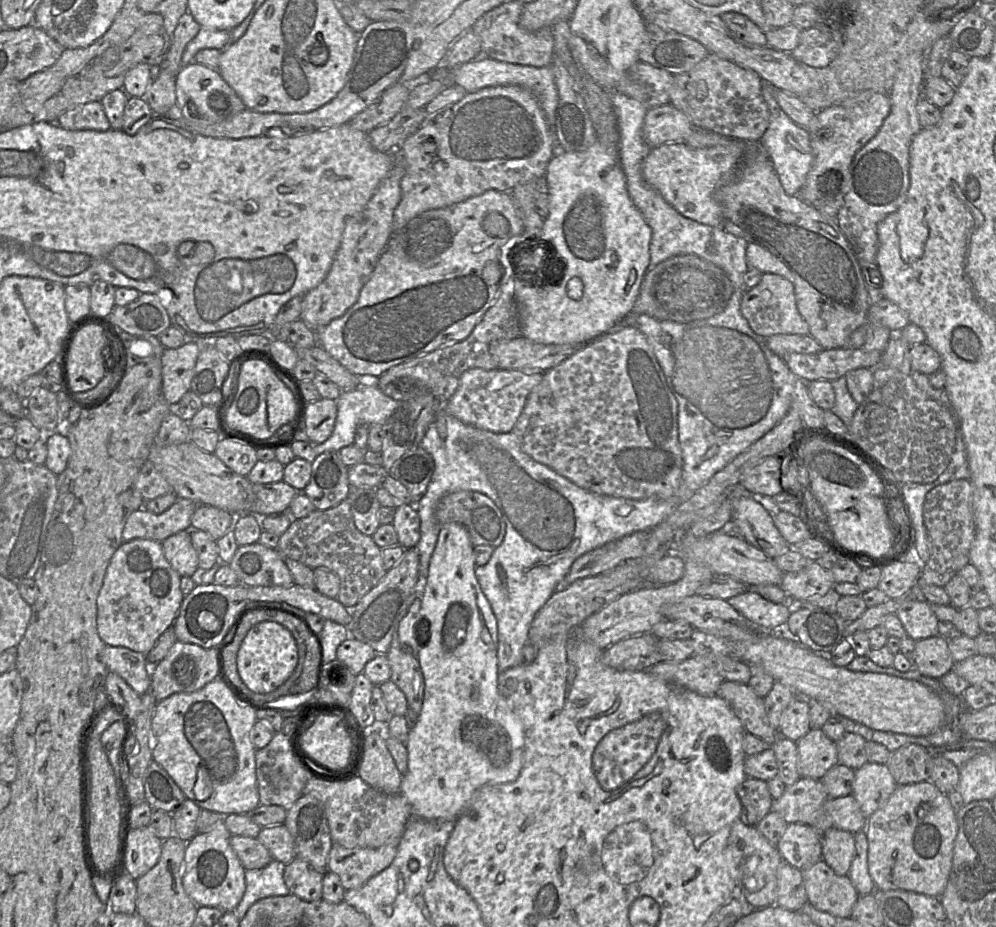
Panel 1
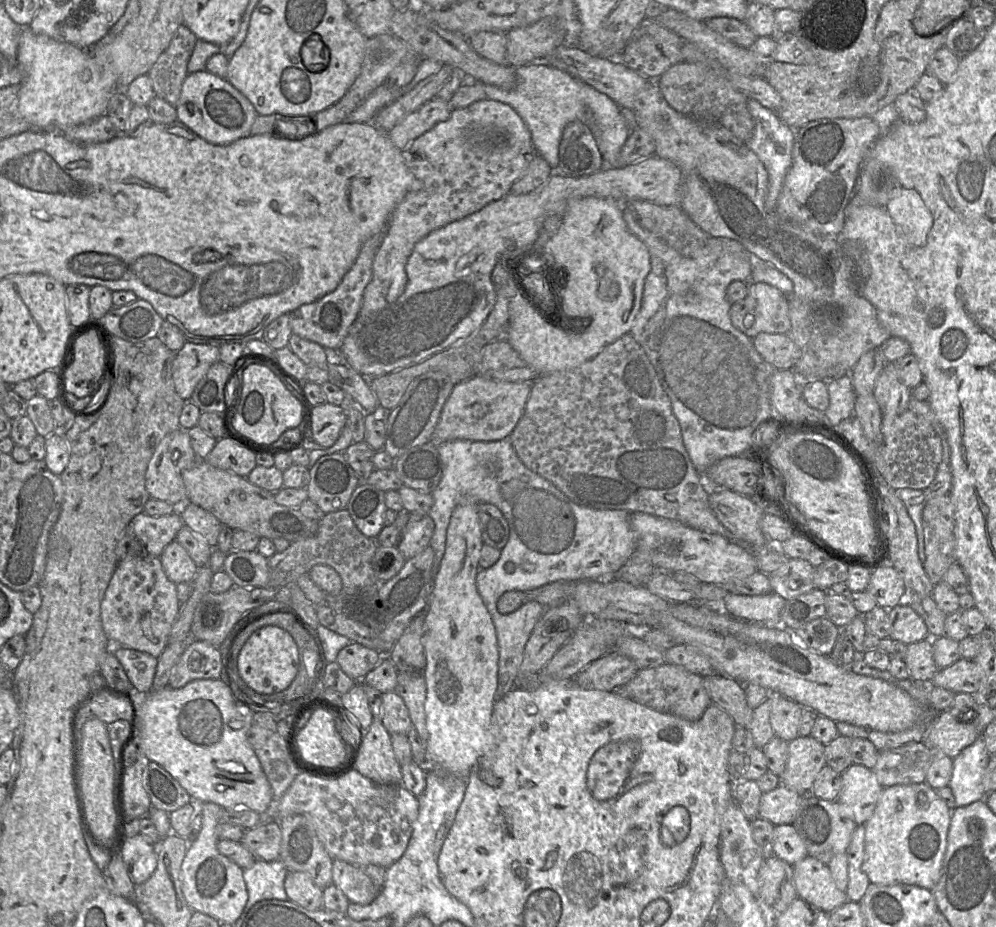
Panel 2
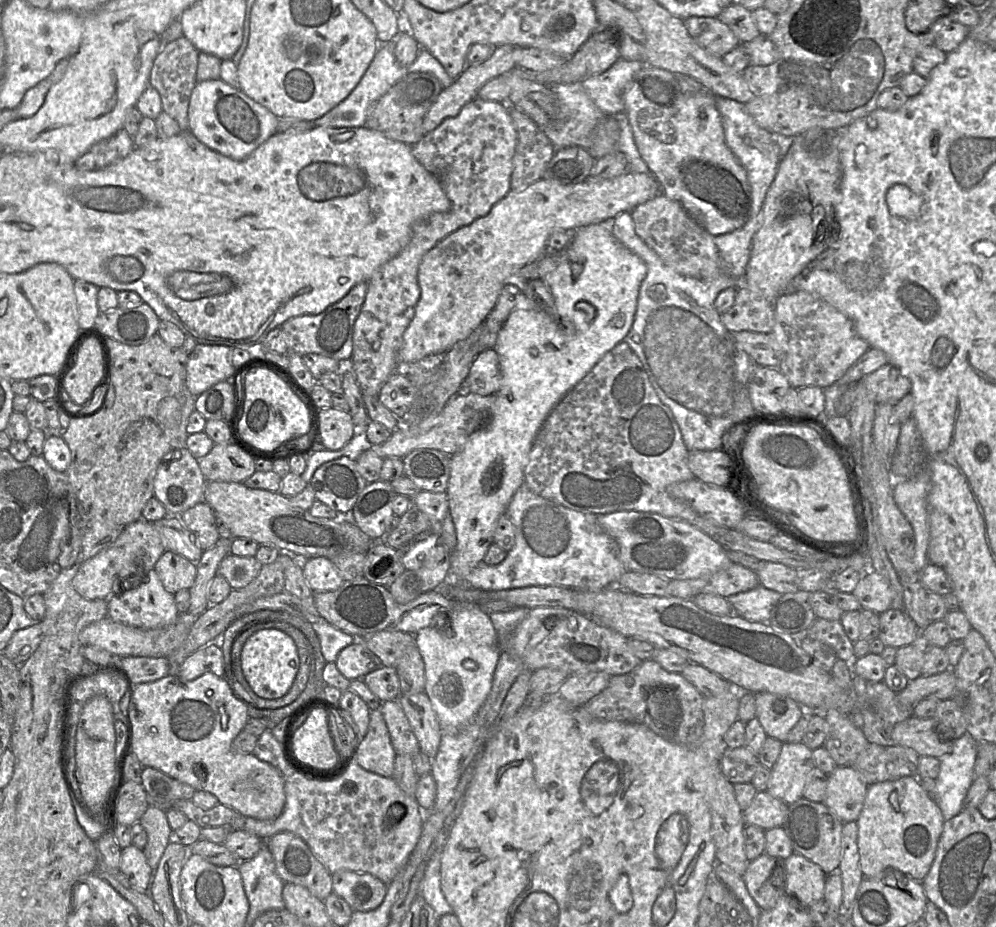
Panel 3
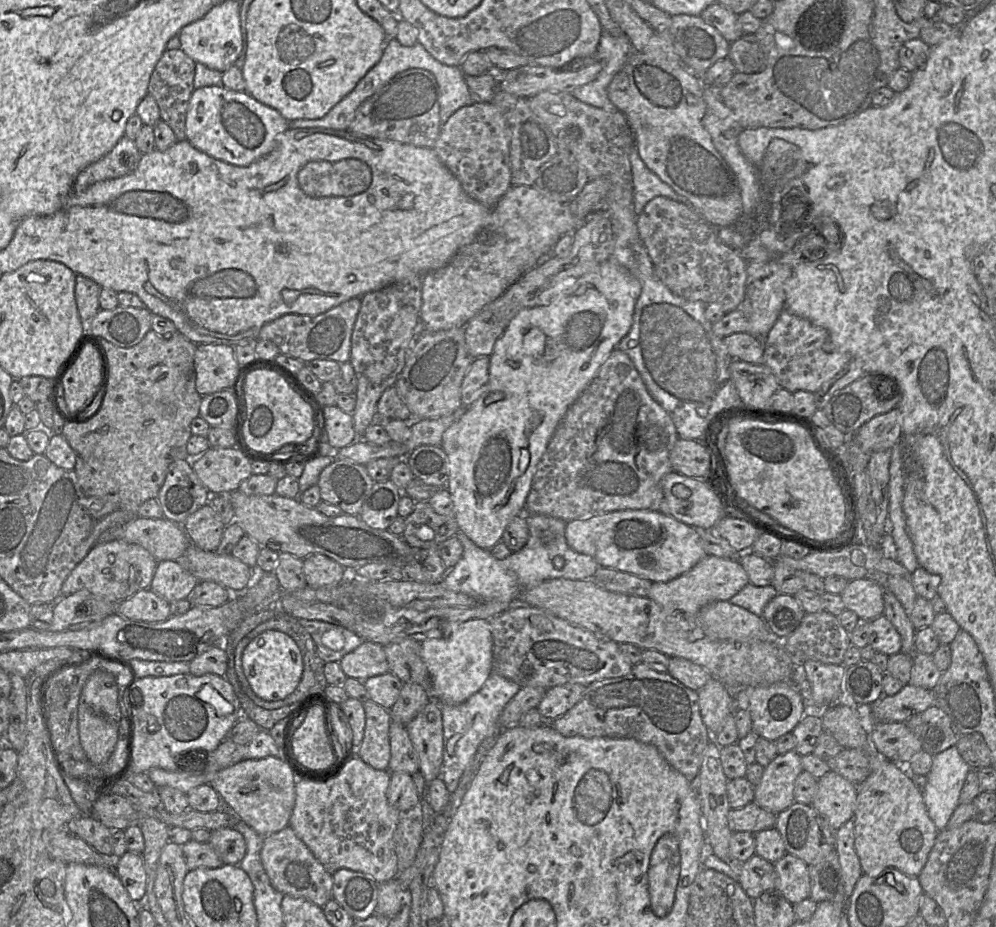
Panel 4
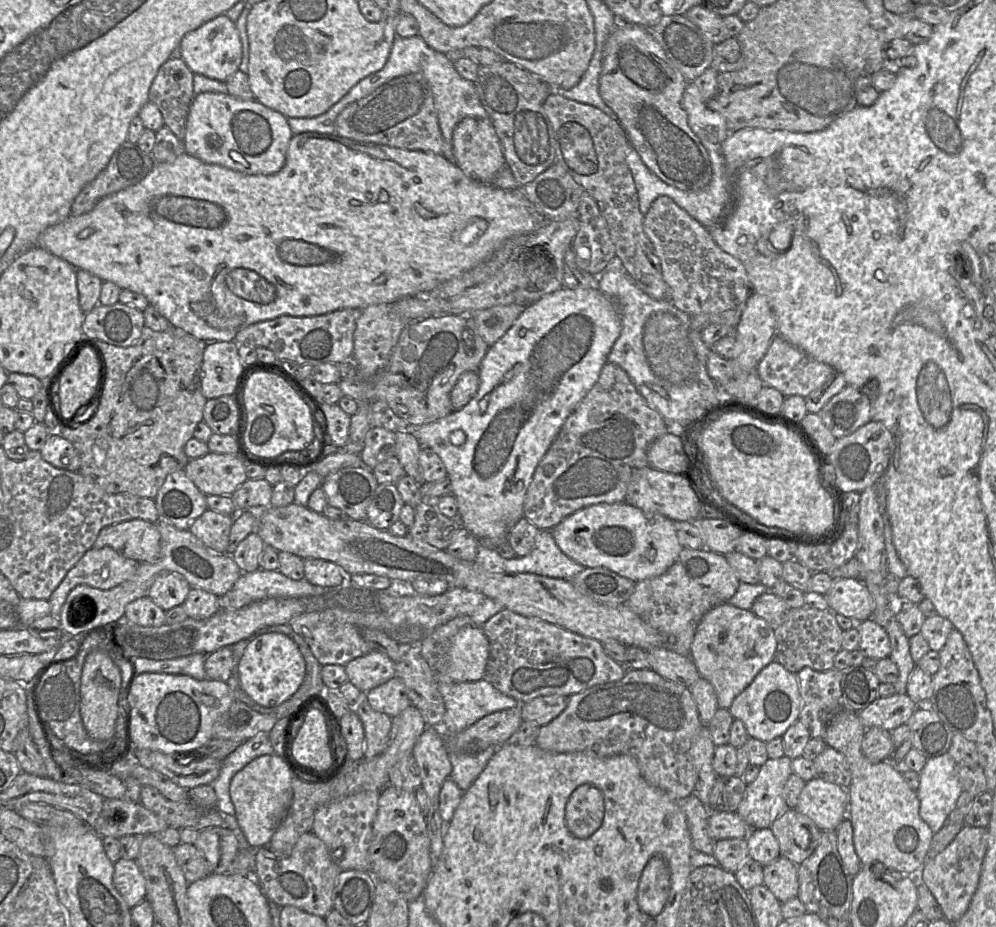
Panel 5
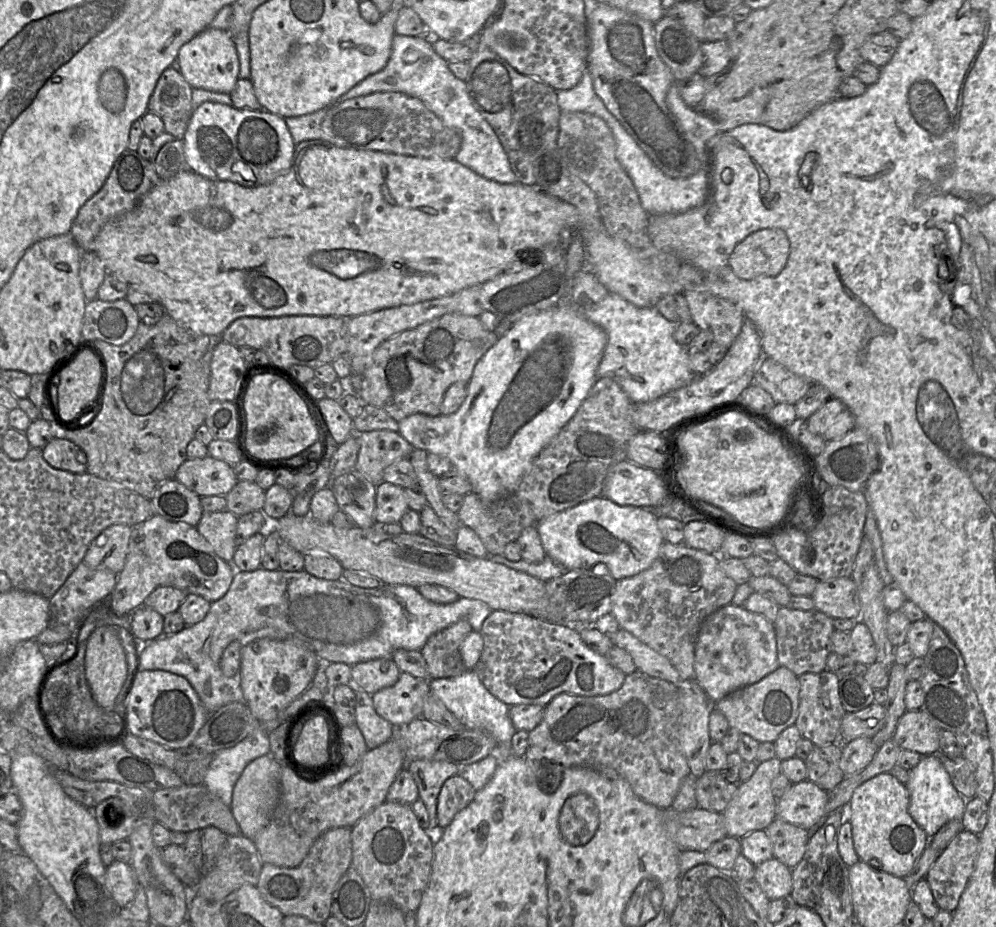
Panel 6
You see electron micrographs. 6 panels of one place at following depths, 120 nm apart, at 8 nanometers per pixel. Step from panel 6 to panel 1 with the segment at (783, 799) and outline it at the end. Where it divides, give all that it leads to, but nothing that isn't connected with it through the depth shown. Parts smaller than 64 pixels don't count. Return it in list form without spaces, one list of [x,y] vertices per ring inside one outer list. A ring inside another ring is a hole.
[[[867,762],[855,769],[851,795],[869,817],[886,803],[897,786],[886,764]]]

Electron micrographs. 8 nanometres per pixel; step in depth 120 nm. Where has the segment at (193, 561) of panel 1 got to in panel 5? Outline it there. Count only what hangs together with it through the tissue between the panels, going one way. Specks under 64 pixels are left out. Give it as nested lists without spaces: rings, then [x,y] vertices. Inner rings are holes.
[[[174,572],[162,573],[151,585],[148,596],[164,611],[183,605],[191,590],[189,582]]]

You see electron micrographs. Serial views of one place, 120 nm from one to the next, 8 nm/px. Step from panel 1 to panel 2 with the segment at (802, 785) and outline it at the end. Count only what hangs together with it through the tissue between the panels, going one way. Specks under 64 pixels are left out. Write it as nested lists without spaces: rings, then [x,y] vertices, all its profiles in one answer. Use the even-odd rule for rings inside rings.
[[[779,785],[770,792],[762,793],[758,817],[771,822],[774,826],[792,824],[802,799],[798,793]]]

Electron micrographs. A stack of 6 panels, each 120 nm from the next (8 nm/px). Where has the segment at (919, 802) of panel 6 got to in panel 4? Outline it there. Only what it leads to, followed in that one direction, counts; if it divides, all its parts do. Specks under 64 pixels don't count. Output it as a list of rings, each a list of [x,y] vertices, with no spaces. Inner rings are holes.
[[[955,745],[933,755],[922,795],[928,815],[938,831],[946,828],[960,804],[959,796],[970,769]]]

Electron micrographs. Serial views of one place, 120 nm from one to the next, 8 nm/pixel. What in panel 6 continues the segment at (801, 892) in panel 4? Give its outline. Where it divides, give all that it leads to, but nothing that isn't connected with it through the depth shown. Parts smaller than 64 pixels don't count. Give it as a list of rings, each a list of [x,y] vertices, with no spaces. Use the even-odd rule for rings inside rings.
[[[774,857],[755,865],[753,880],[769,900],[788,896],[792,891],[792,870]]]

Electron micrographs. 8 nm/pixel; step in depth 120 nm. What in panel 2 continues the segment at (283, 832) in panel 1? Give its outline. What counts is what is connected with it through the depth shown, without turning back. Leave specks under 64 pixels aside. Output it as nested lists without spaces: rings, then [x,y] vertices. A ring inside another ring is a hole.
[[[272,821],[245,830],[241,843],[256,860],[275,861],[279,859],[282,832],[278,822]]]

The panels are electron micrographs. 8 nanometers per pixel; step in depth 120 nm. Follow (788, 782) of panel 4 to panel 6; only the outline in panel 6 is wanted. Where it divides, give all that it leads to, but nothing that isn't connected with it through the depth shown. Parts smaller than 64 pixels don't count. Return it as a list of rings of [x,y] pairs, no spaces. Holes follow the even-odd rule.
[[[775,757],[760,762],[757,764],[757,768],[749,780],[738,783],[735,793],[722,812],[727,836],[741,839],[750,832],[766,830],[775,819],[777,799],[774,798],[771,792],[771,783],[780,774],[781,762],[781,760]]]

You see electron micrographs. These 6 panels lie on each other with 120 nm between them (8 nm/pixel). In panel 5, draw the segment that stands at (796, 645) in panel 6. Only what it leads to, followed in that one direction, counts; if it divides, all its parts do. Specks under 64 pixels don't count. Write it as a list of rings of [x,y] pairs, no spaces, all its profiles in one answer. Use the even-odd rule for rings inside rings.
[[[810,607],[790,608],[784,622],[774,630],[776,657],[785,669],[798,673],[804,667],[816,671],[834,668],[834,658],[842,649],[843,630],[831,610],[818,610]]]

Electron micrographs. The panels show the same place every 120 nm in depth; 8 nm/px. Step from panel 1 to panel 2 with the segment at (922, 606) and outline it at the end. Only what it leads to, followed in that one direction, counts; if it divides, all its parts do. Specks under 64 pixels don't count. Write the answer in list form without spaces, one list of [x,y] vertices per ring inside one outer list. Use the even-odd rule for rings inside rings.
[[[907,602],[888,609],[888,615],[892,626],[891,639],[909,645],[931,638],[922,617]]]

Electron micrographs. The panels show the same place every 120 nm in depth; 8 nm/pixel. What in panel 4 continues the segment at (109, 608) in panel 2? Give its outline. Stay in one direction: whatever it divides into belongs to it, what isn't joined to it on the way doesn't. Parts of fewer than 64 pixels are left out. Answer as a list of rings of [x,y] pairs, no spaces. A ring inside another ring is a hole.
[[[147,588],[118,602],[116,613],[130,620],[163,622],[171,616],[170,602]]]

